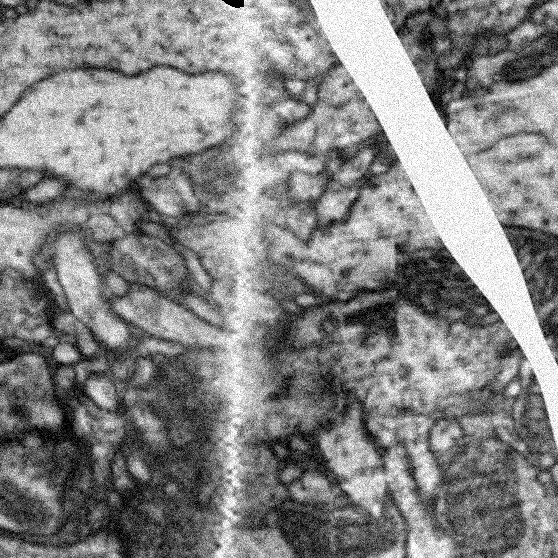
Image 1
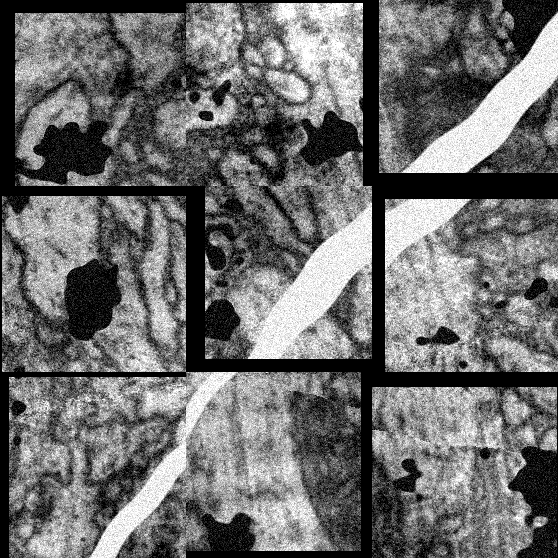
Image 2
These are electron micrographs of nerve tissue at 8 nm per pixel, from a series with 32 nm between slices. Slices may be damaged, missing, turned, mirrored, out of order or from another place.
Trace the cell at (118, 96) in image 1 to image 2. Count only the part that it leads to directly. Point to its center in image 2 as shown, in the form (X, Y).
(53, 213)

